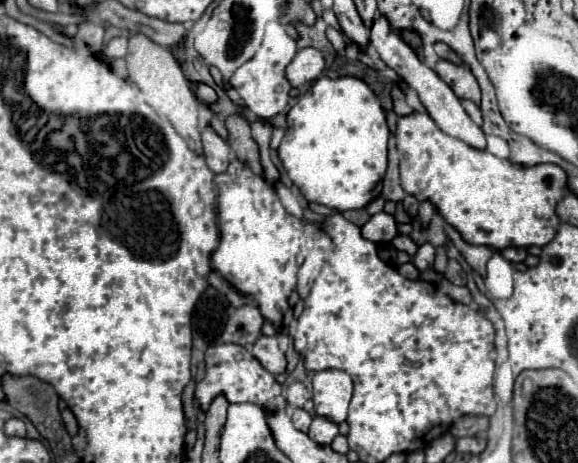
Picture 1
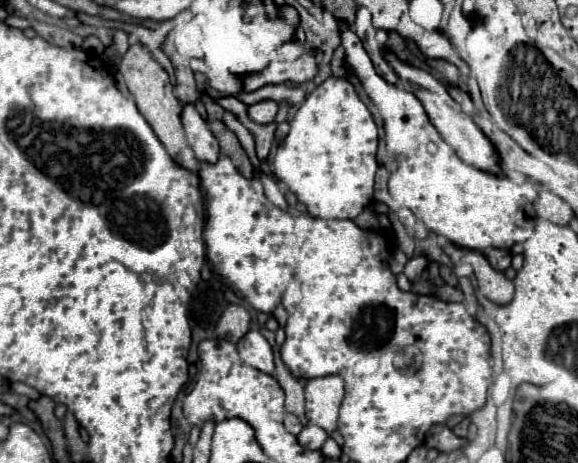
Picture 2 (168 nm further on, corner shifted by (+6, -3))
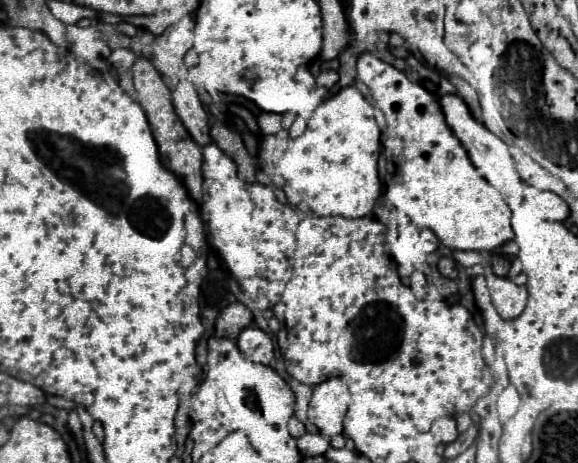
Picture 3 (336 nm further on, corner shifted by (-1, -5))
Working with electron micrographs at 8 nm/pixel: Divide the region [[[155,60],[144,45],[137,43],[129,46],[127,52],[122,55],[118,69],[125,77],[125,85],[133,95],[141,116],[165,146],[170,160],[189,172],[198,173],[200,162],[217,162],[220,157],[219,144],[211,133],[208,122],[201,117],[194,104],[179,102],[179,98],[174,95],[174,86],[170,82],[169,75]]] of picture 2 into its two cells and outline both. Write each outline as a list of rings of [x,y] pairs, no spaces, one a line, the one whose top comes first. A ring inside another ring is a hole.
[[[137,43],[129,46],[127,52],[122,55],[121,65],[118,69],[120,74],[125,77],[125,85],[127,85],[129,93],[133,95],[133,99],[141,111],[141,116],[145,118],[150,129],[153,129],[158,140],[165,146],[170,160],[189,172],[198,173],[200,162],[193,149],[190,149],[185,130],[181,124],[182,104],[179,102],[179,98],[174,95],[174,86],[170,82],[169,75],[155,60],[144,45]]]
[[[188,102],[182,104],[181,124],[197,160],[216,163],[220,157],[219,144],[211,133],[208,122],[201,117],[194,104]]]

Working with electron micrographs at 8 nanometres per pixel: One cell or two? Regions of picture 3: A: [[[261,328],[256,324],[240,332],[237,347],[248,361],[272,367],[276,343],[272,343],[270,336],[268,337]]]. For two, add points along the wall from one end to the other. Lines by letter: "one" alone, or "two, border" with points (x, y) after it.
A: one

